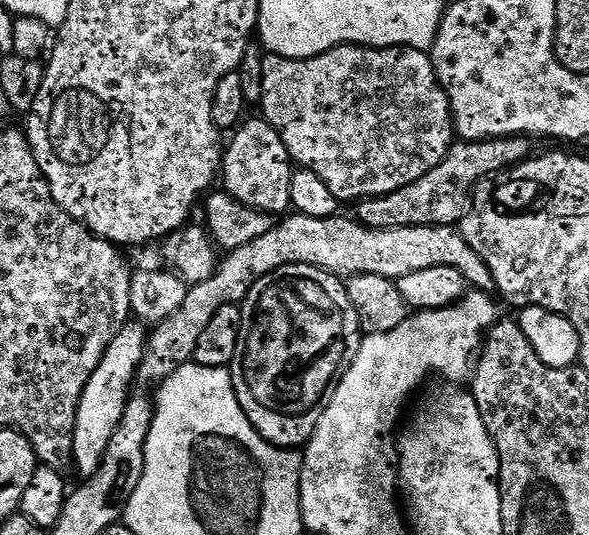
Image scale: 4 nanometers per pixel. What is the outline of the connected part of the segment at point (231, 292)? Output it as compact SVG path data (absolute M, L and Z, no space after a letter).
M290 214L282 218L287 220L275 222L268 234L260 234L260 238L244 242L244 246L229 249L219 261L212 278L189 285L180 310L176 310L176 314L164 322L153 325L146 341L146 353L138 367L137 383L153 389L167 380L177 368L191 363L196 354L196 345L200 342L200 334L204 334L204 326L212 322L212 317L224 306L241 305L248 290L252 290L260 278L280 270L285 264L307 264L339 278L380 274L380 278L395 282L404 278L404 274L412 274L416 270L452 266L460 270L467 285L477 291L487 294L495 291L492 270L488 270L480 254L468 246L457 227L448 224L413 224L395 228L369 228L367 224L359 224L357 219L350 217L349 220L342 215L308 218Z

